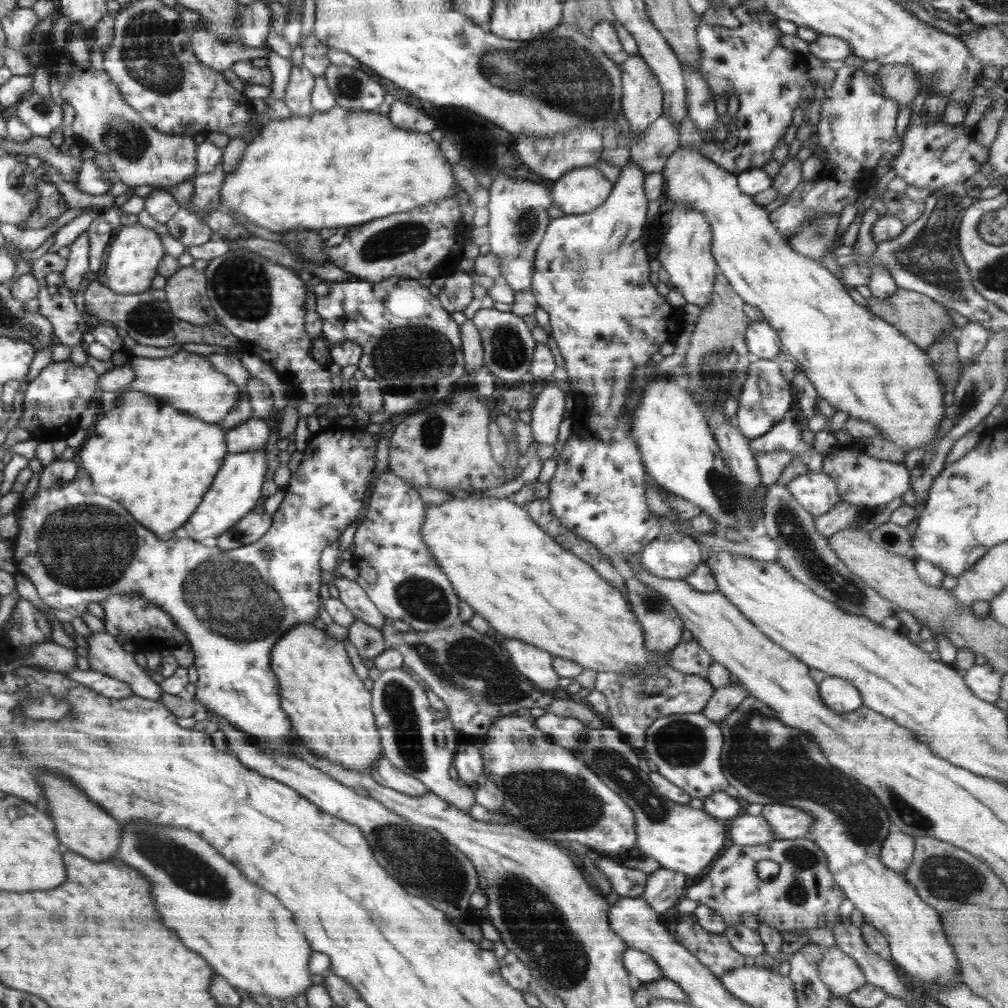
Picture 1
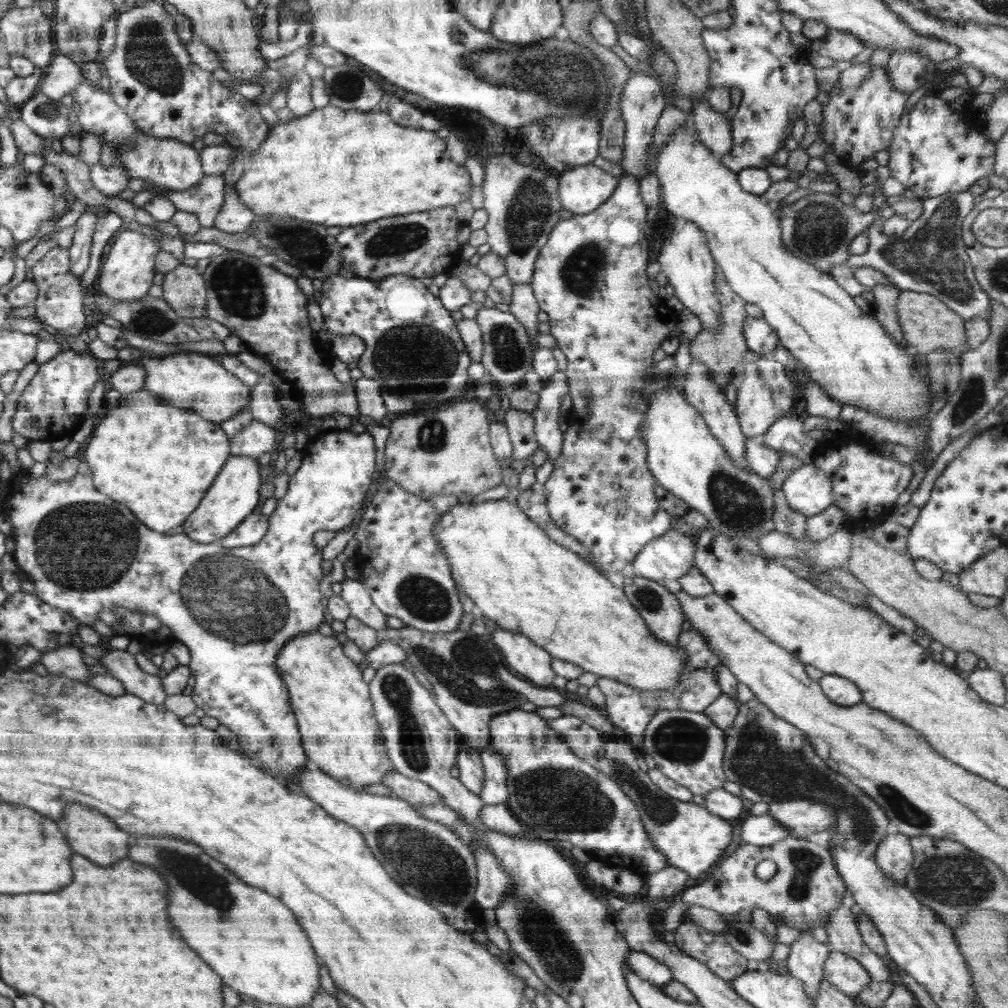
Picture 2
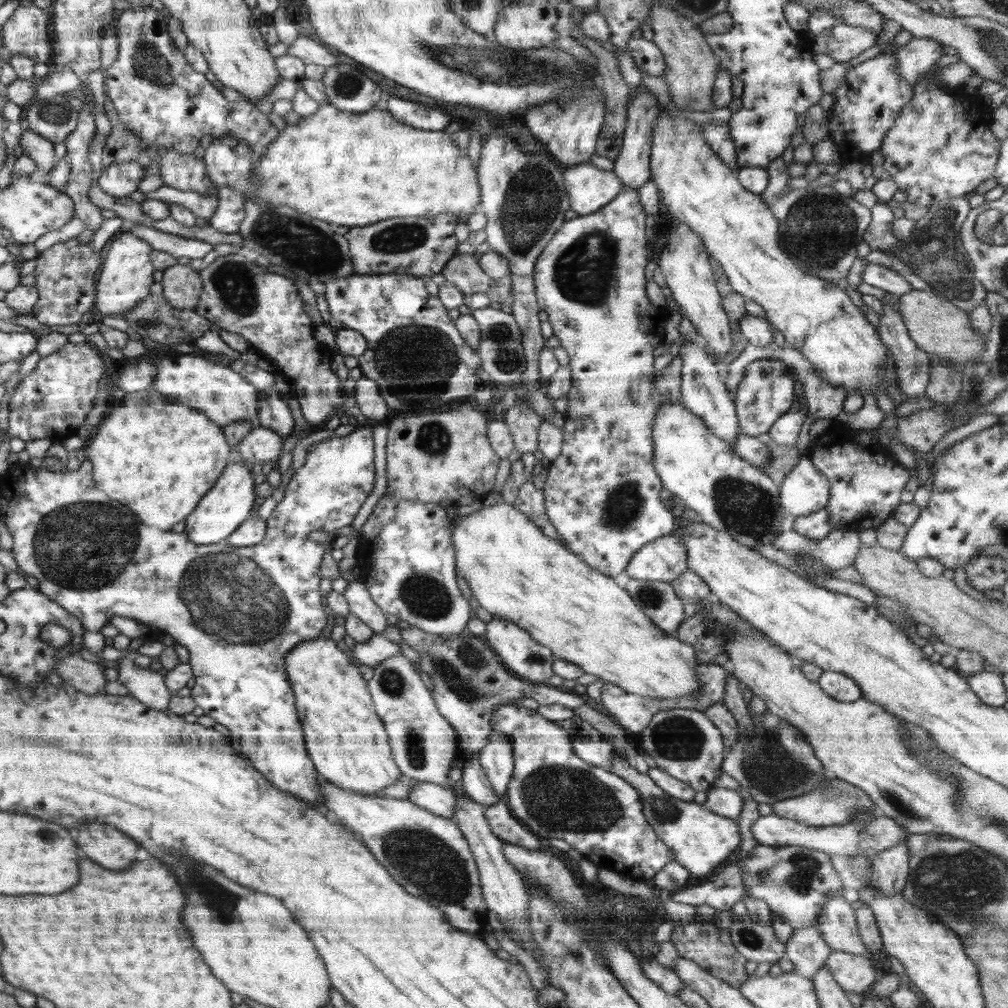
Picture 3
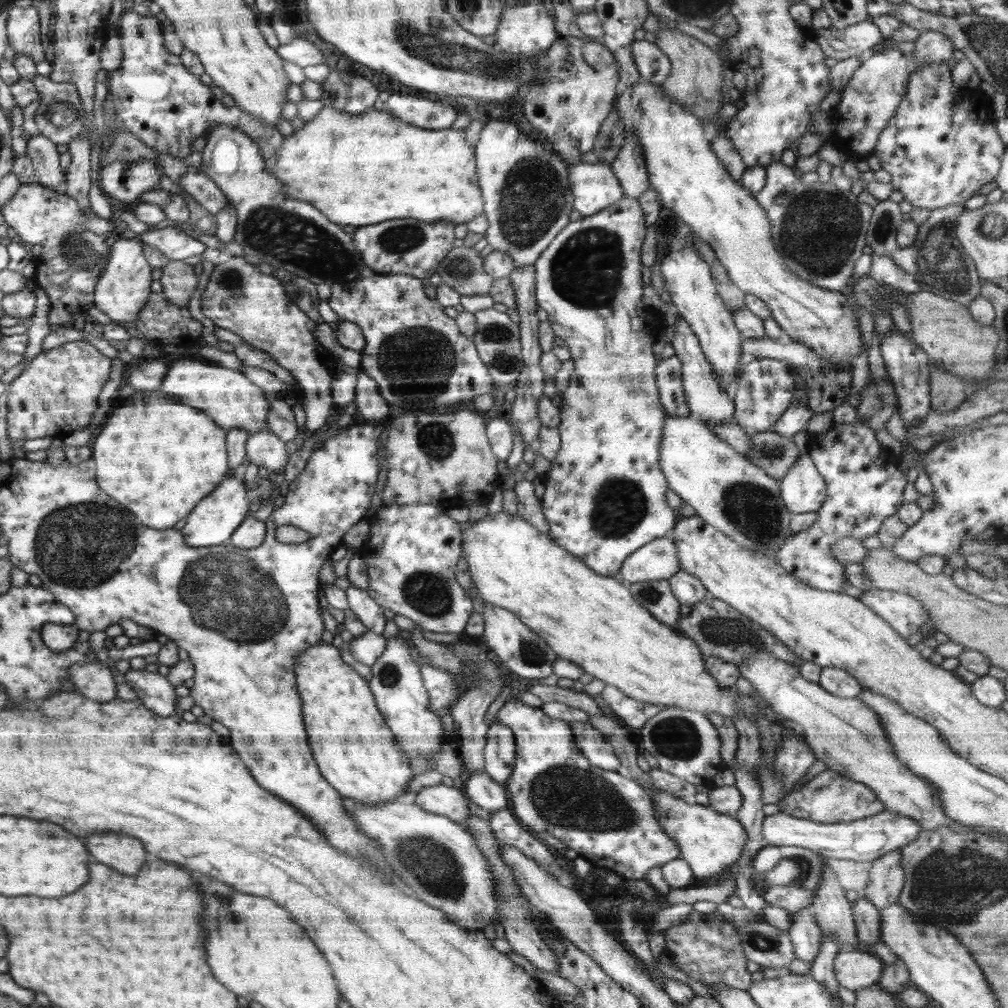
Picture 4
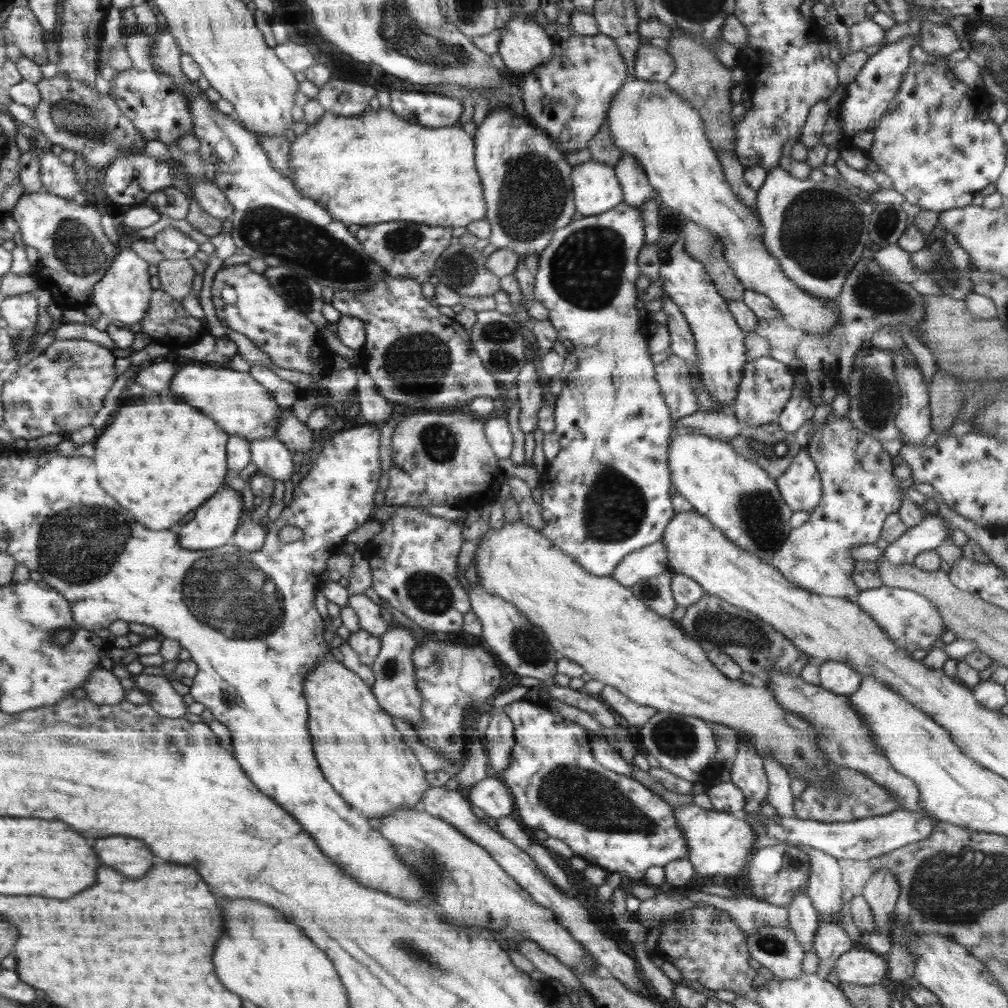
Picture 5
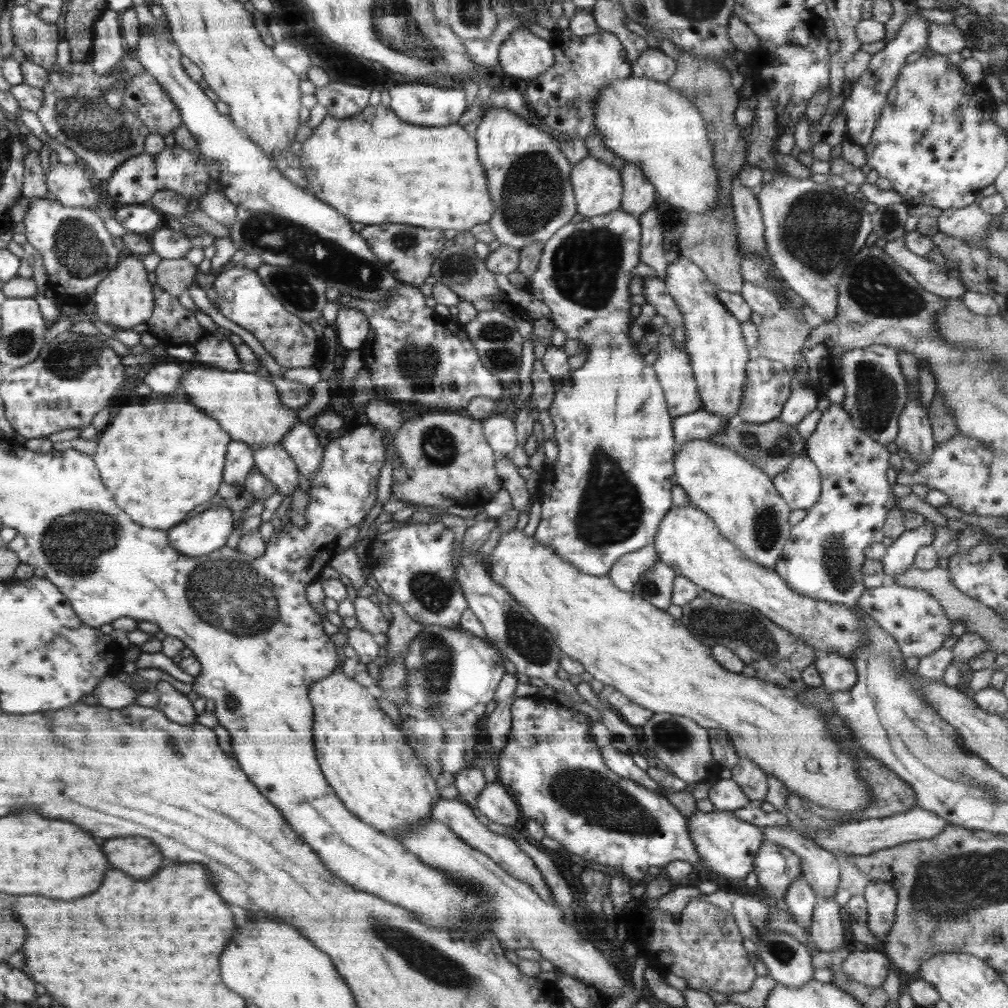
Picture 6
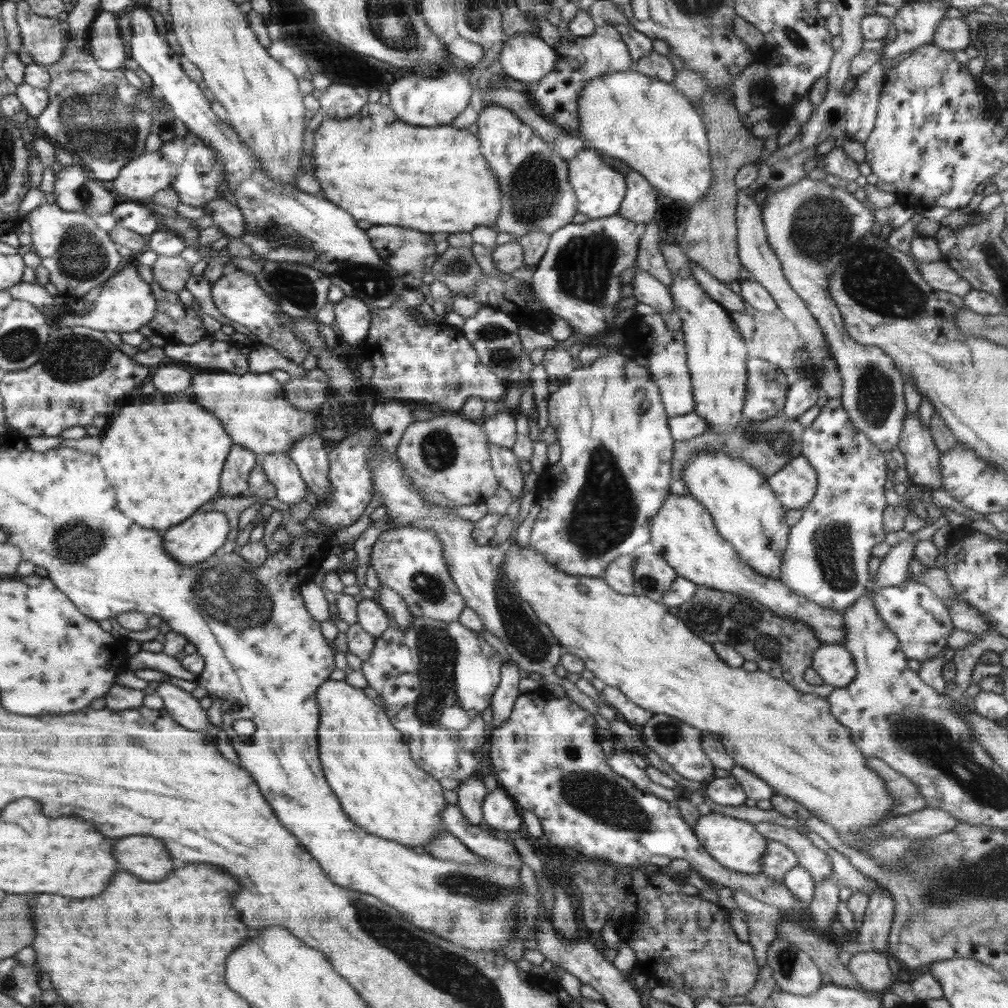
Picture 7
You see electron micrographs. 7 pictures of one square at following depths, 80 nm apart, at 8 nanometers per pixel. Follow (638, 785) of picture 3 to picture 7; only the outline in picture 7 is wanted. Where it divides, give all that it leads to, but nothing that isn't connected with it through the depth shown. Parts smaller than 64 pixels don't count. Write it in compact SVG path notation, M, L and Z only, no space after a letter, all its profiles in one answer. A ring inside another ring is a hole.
M711 812L702 815L692 830L706 852L724 868L728 868L736 874L748 875L758 874L762 871L760 858L764 857L767 838L764 838L764 835L760 834L751 822Z

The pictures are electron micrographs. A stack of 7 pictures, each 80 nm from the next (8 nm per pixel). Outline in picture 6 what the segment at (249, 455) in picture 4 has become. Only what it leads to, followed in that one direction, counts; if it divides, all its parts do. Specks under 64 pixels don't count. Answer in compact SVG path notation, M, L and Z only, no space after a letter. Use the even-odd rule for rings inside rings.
M281 444L254 450L254 460L256 468L277 486L282 496L292 496L298 488L298 470Z

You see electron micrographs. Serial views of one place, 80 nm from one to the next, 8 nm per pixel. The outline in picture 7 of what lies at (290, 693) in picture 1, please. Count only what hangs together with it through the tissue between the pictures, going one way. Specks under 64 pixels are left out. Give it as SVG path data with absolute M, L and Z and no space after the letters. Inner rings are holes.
M328 679L318 687L317 701L321 708L321 767L348 818L368 834L394 840L416 852L428 846L444 829L441 818L447 802L439 780L413 761L403 734L362 688Z

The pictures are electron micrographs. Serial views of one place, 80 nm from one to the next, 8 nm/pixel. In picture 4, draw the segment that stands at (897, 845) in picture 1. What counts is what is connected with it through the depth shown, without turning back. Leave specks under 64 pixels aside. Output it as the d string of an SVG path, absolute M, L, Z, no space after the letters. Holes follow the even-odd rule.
M900 849L878 857L873 861L869 872L865 898L879 911L896 903L904 888L904 878L906 878L906 873L902 869Z

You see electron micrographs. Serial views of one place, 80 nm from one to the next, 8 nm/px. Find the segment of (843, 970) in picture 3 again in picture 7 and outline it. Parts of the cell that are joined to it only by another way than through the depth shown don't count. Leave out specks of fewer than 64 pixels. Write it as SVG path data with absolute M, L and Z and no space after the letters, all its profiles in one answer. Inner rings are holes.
M870 951L855 954L847 968L860 987L870 991L886 991L896 981L884 953Z

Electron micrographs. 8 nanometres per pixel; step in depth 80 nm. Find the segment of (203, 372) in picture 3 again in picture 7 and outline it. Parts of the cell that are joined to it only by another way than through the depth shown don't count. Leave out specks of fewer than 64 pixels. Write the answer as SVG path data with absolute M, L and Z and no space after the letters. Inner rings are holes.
M207 370L204 374L196 374L192 380L195 400L198 404L204 404L204 408L210 408L210 412L220 418L225 425L226 432L232 437L233 445L244 447L261 459L266 455L284 455L294 447L306 434L315 432L314 423L317 414L312 411L298 410L290 402L286 402L282 384L270 373L228 373L223 371Z

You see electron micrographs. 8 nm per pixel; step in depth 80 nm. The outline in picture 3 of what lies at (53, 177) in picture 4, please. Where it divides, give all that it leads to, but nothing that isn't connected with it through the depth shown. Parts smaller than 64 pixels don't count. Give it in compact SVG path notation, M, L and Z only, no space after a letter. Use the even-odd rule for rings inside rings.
M31 129L23 130L19 139L23 154L34 160L41 173L49 174L55 163L53 143Z

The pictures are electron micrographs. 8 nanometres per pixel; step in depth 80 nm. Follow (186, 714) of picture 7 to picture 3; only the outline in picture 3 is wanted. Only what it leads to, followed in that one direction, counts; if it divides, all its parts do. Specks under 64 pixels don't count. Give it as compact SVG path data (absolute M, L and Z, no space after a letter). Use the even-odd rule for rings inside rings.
M126 656L118 659L118 682L121 682L130 695L133 695L142 704L158 710L168 709L172 692L165 685L165 676L159 671L138 667L133 657Z

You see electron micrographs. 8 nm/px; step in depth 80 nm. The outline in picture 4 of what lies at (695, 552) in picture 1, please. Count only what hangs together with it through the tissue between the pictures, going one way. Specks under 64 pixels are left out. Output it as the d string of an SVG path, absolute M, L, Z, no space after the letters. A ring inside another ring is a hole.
M664 535L628 556L619 568L624 582L669 579L680 571L677 548L670 536Z

